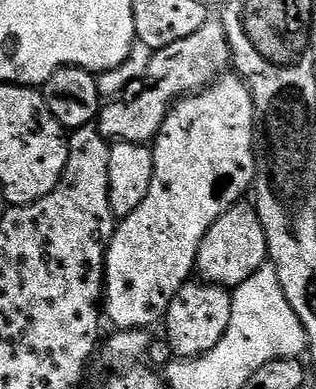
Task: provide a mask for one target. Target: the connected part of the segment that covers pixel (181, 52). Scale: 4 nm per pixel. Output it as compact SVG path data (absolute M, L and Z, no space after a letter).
M208 19L201 31L193 31L186 39L169 43L169 47L154 50L146 77L140 77L118 97L108 100L99 110L97 124L101 135L108 141L128 141L138 145L154 142L167 113L181 97L202 93L207 86L218 81L232 64L231 48L222 20Z

